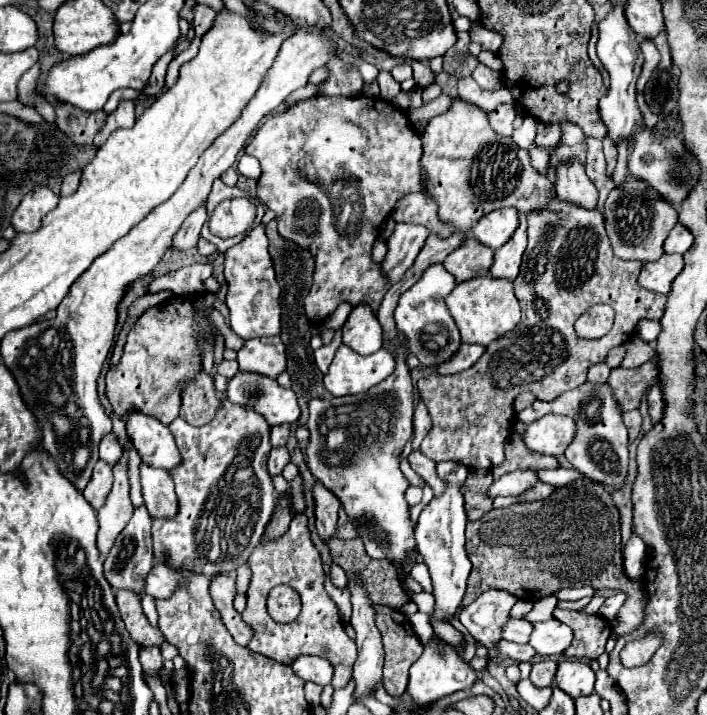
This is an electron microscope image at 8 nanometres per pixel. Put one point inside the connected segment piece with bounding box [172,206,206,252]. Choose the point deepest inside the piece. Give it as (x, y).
(187, 238)

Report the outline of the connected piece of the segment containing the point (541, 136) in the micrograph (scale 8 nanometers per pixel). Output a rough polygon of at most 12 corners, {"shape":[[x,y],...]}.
{"shape":[[538,122],[536,146],[550,148],[560,142],[560,128]]}

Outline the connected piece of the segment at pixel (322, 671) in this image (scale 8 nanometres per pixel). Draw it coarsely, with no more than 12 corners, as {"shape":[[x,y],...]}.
{"shape":[[300,656],[292,670],[320,686],[332,682],[332,664],[318,656]]}

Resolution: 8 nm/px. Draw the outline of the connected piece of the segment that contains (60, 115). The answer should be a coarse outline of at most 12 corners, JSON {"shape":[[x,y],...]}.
{"shape":[[56,104],[56,124],[78,146],[90,146],[106,122]]}

